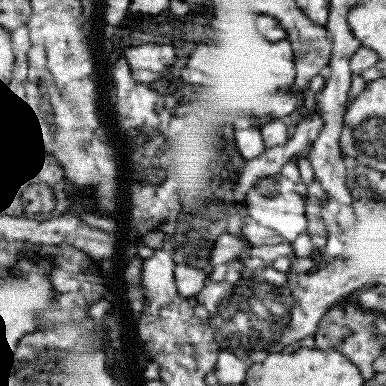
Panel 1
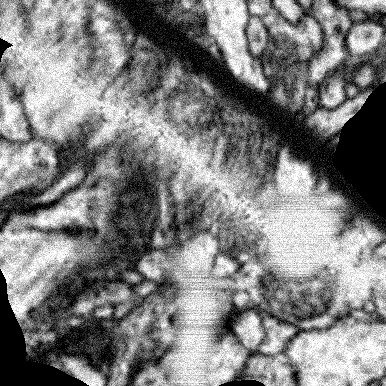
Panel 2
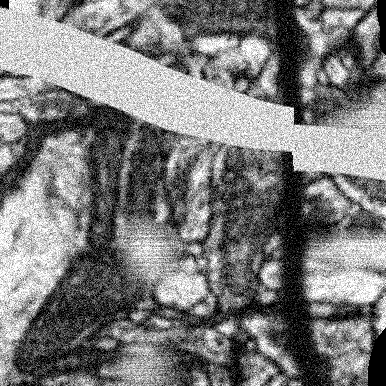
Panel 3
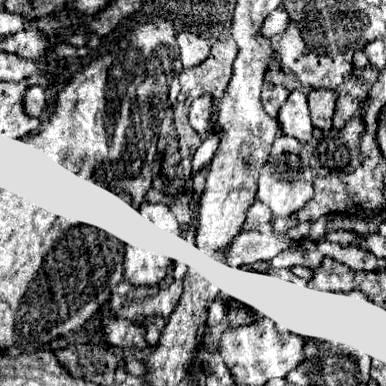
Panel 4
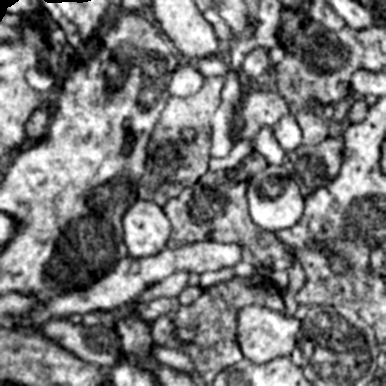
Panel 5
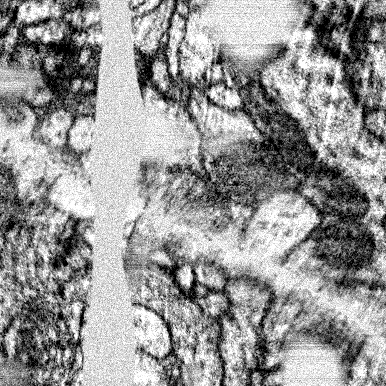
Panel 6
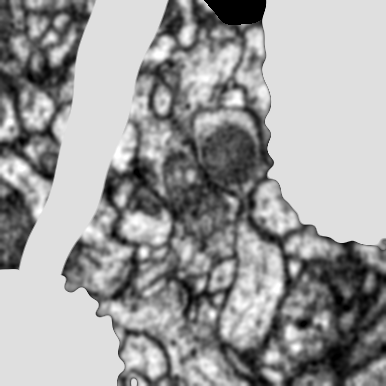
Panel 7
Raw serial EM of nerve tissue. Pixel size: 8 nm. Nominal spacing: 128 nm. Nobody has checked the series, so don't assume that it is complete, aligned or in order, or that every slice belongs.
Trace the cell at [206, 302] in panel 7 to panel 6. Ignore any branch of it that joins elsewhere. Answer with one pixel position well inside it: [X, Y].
[214, 304]

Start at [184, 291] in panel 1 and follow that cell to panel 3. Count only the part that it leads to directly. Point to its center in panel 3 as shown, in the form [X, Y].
[203, 311]

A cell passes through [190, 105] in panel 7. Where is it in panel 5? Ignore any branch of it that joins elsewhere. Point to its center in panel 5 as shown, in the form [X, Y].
[174, 6]

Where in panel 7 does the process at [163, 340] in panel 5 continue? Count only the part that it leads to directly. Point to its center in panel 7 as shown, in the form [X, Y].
[194, 361]

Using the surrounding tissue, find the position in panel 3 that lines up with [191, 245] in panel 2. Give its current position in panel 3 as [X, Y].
[181, 287]

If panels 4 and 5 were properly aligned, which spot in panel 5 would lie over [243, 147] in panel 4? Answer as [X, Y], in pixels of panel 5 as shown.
[231, 173]

